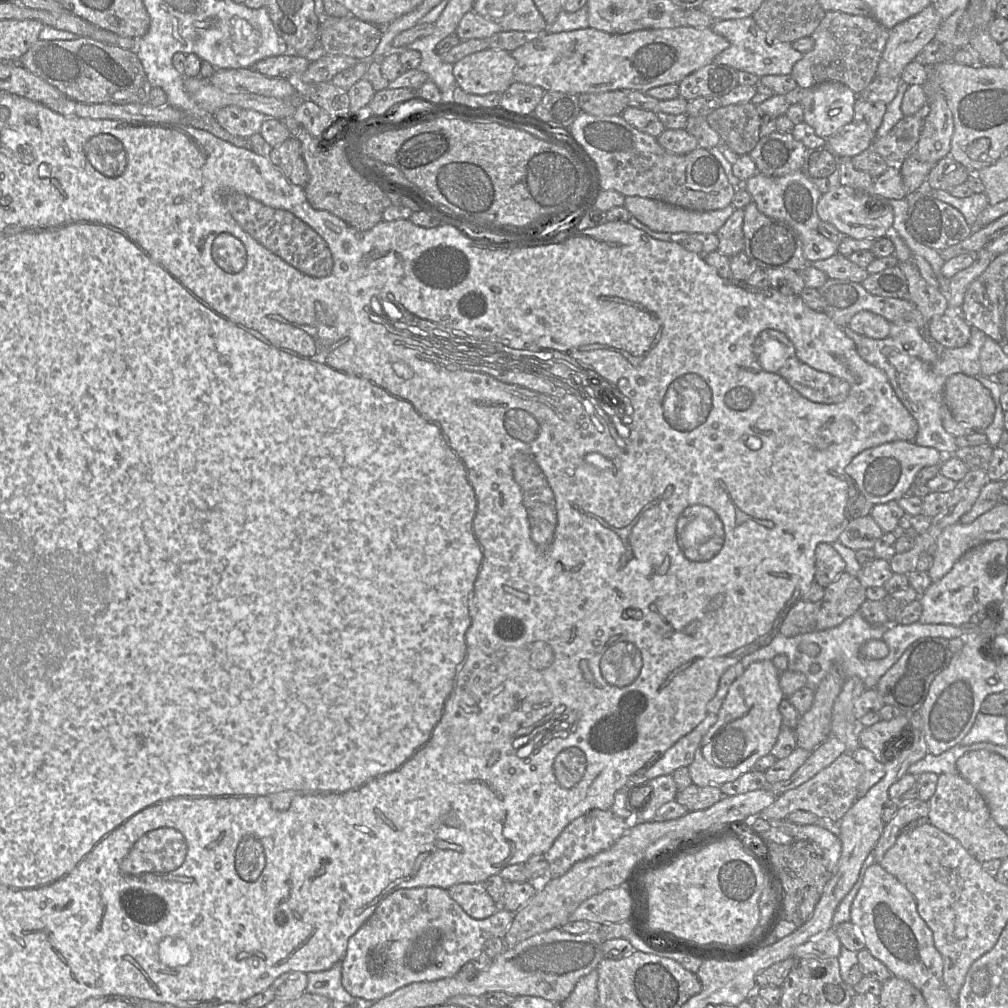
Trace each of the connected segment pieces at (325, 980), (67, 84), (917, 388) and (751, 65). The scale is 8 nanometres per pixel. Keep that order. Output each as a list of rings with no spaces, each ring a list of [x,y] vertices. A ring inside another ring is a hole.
[[[337,962],[329,970],[309,972],[306,992],[330,998],[334,1007],[362,1007],[367,1002],[352,996],[342,984],[342,965]]]
[[[90,37],[75,40],[37,40],[20,59],[27,70],[42,78],[65,97],[84,103],[149,103],[152,89],[134,51]]]
[[[849,327],[841,329],[846,336],[853,340],[857,352],[863,360],[886,373],[897,397],[917,421],[918,431],[914,443],[919,446],[932,447],[944,456],[953,456],[958,449],[956,437],[944,429],[940,415],[944,385],[948,377],[956,373],[973,377],[981,374],[979,353],[987,336],[972,327],[969,342],[965,346],[961,348],[944,347],[939,352],[936,364],[930,365],[915,356],[912,350],[905,349],[899,341],[891,336],[884,339],[872,339],[855,333]]]
[[[752,16],[717,21],[713,23],[711,29],[714,33],[725,37],[730,43],[727,49],[714,58],[713,63],[730,66],[737,71],[747,71],[759,78],[765,75],[791,74],[794,64],[803,57],[803,54],[795,50],[791,43],[778,42],[768,44],[766,42],[766,34],[756,24]]]

